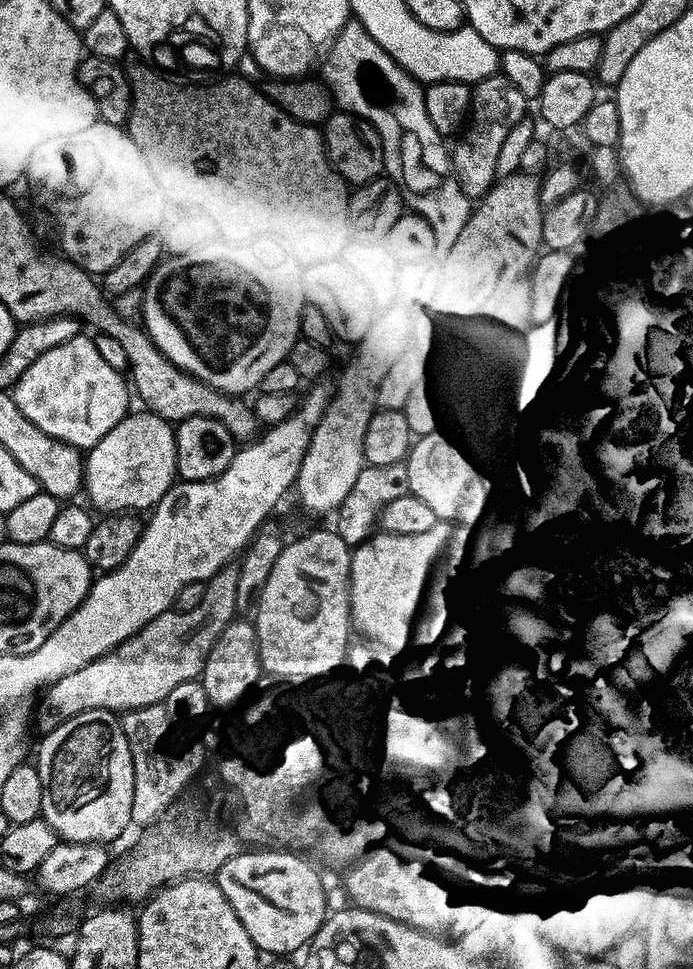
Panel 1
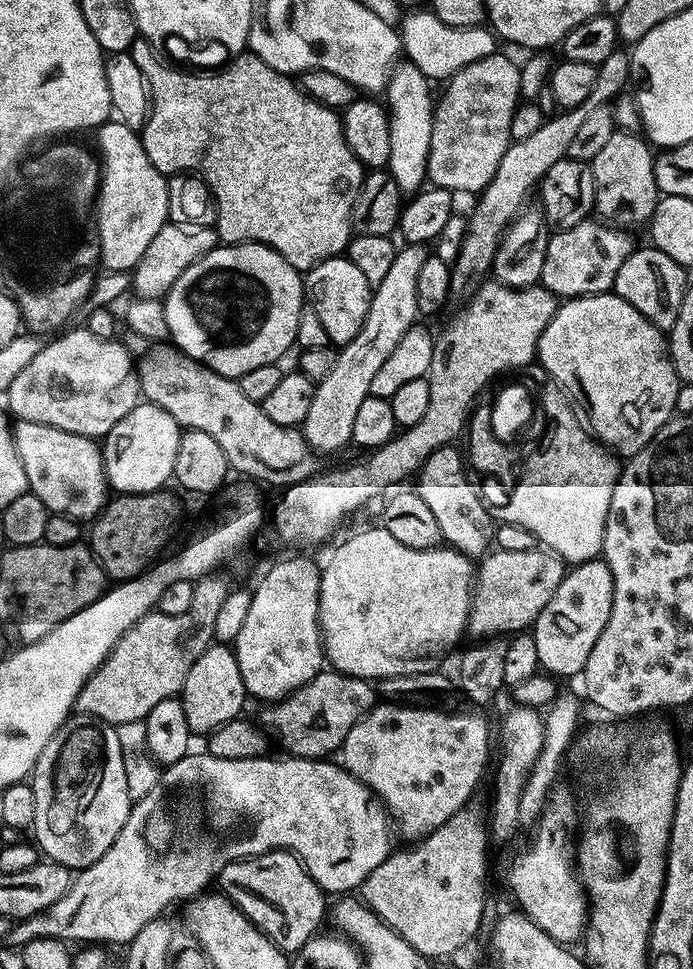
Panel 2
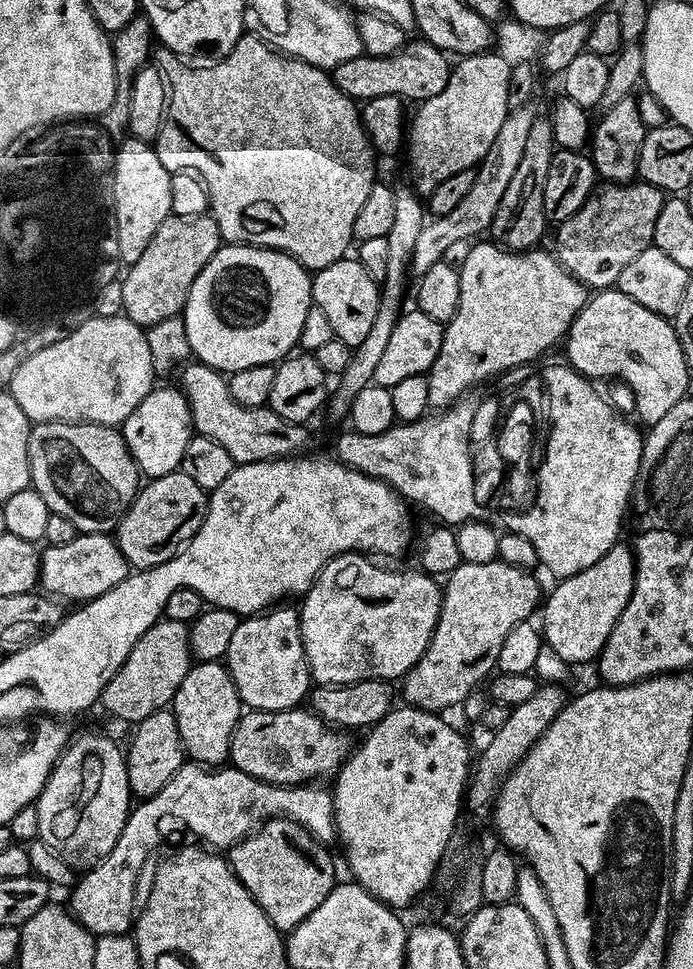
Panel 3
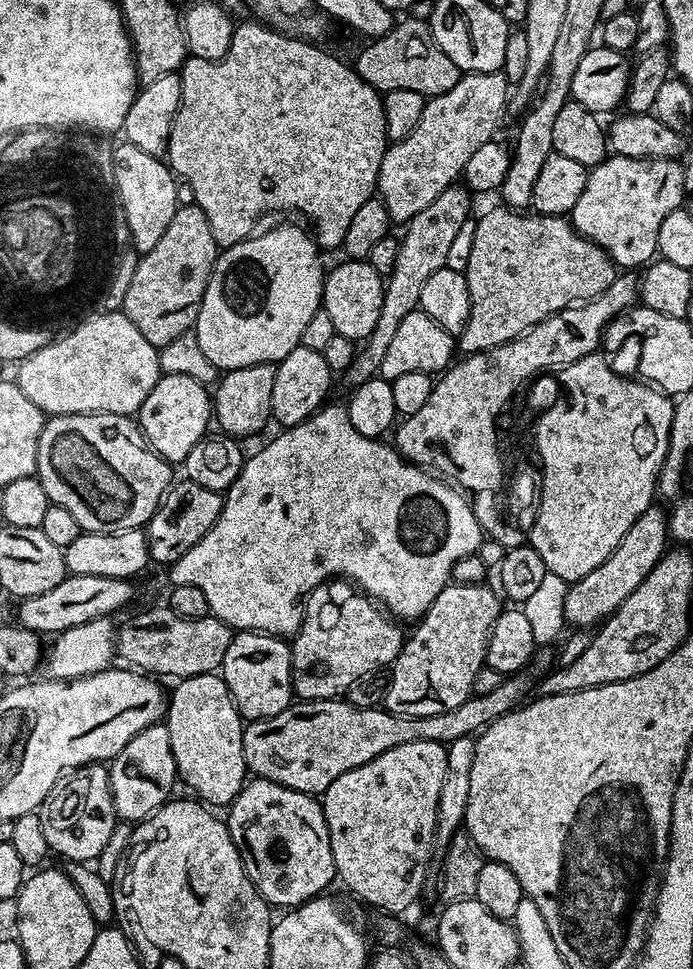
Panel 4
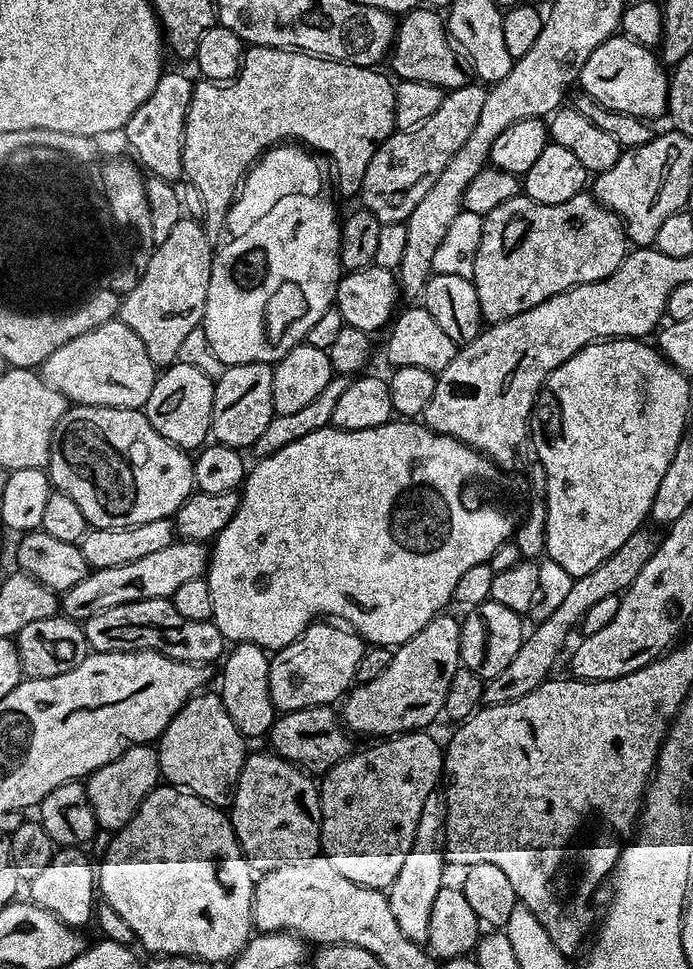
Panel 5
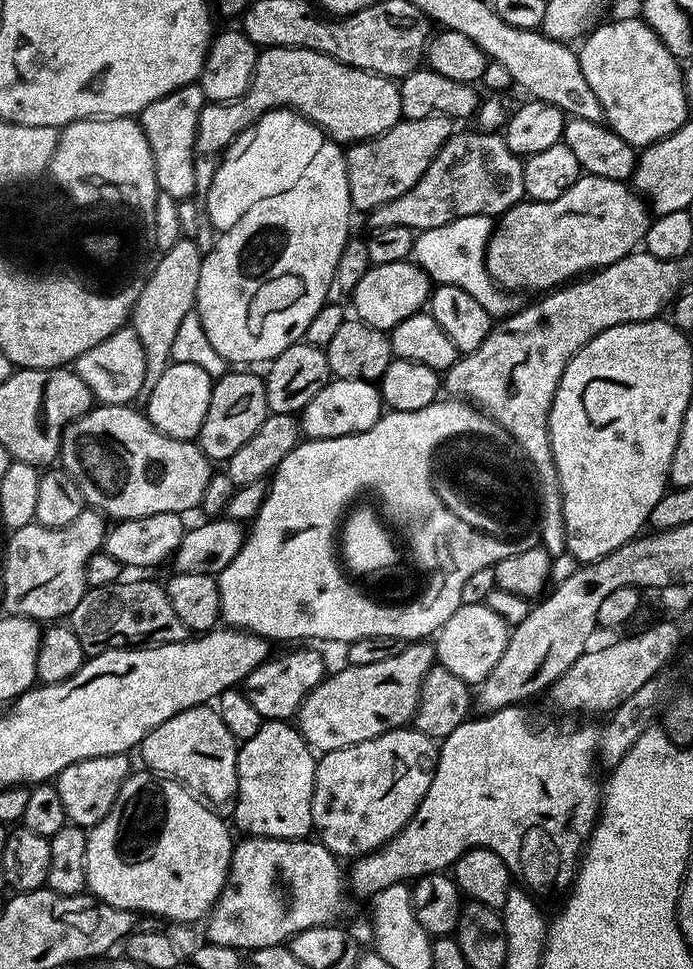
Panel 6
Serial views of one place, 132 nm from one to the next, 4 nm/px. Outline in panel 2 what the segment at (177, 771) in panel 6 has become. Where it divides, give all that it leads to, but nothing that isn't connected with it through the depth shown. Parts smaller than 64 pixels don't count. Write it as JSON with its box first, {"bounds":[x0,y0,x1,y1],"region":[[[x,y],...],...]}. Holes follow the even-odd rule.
{"bounds":[178,642,246,738],"region":[[[213,642],[190,666],[190,674],[186,674],[184,688],[178,697],[182,702],[182,710],[186,710],[186,722],[197,737],[204,738],[231,720],[237,719],[244,708],[246,693],[242,682],[242,670],[238,670],[238,658],[229,645]]]}

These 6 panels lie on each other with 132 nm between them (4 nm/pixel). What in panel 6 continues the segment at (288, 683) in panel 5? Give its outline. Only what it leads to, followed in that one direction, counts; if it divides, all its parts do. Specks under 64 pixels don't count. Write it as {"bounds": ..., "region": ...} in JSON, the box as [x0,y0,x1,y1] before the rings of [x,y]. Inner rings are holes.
{"bounds":[242,646,324,721],"region":[[[296,646],[293,652],[284,652],[263,660],[242,682],[244,696],[265,720],[291,721],[302,706],[302,702],[324,680],[324,660],[312,646]]]}

